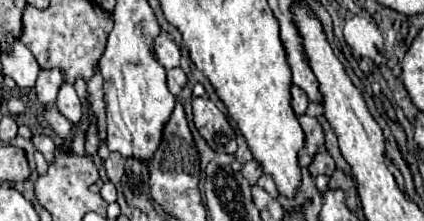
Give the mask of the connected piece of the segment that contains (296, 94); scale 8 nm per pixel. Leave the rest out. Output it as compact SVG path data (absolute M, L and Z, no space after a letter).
M297 85L291 87L291 107L295 111L295 115L303 115L307 111L307 105L309 105L309 99L305 95L305 91L301 91Z

